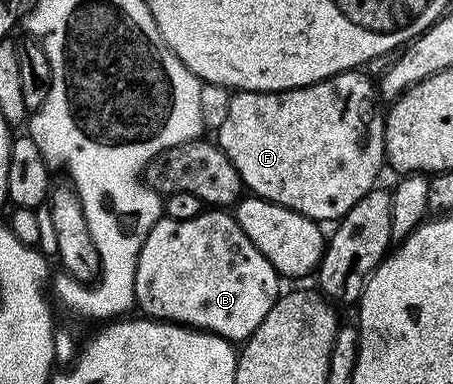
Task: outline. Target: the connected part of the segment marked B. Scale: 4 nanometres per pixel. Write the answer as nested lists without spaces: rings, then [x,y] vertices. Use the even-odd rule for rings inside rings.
[[[204,210],[196,218],[187,220],[160,219],[154,223],[148,238],[143,242],[138,255],[138,265],[134,275],[134,299],[137,307],[143,308],[152,320],[184,324],[223,336],[231,342],[245,342],[264,322],[268,310],[277,302],[280,289],[278,272],[256,250],[256,246],[244,234],[238,221],[226,210]]]

